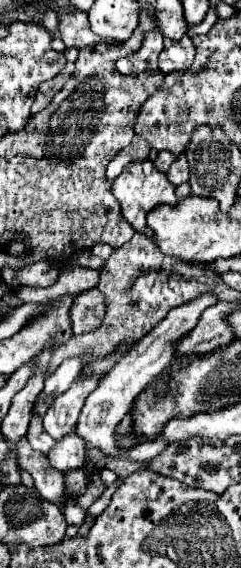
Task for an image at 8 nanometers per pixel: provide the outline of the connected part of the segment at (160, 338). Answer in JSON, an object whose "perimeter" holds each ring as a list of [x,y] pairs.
{"perimeter":[[[201,294],[181,306],[175,306],[173,310],[169,310],[169,314],[157,324],[157,328],[153,328],[111,372],[109,376],[105,376],[101,380],[101,384],[97,386],[97,390],[93,390],[93,394],[89,394],[89,398],[85,400],[85,406],[81,410],[79,422],[77,422],[77,436],[81,436],[85,442],[97,446],[101,452],[113,456],[115,450],[115,440],[113,440],[113,430],[119,424],[119,420],[125,416],[125,412],[131,410],[133,400],[139,396],[141,390],[145,390],[171,362],[173,348],[171,344],[177,342],[179,338],[183,338],[189,330],[193,330],[193,326],[197,324],[197,318],[201,316],[201,310],[213,306],[219,298],[215,294]]]}

